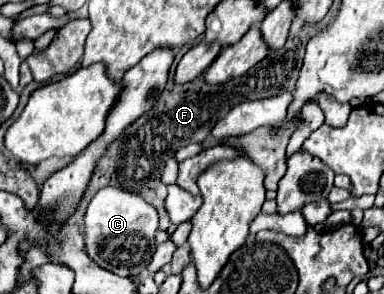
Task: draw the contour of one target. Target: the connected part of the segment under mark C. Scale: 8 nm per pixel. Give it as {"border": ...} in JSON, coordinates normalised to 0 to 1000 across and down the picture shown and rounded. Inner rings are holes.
{"border":[[[263,639],[227,701],[221,741],[221,844],[232,878],[273,918],[299,925],[305,939],[367,932],[383,939],[383,898],[393,891],[404,850],[404,789],[409,789],[409,714],[383,694],[367,667],[331,653],[320,639]]]}

